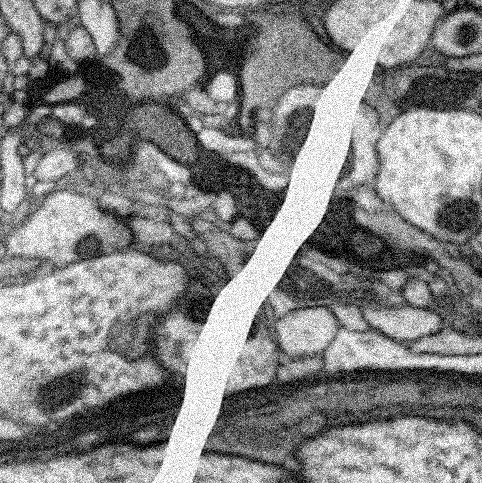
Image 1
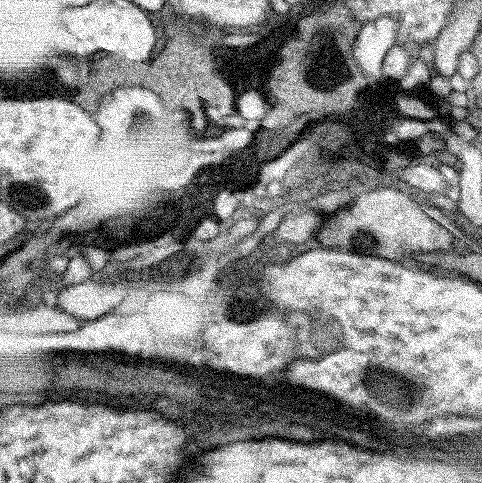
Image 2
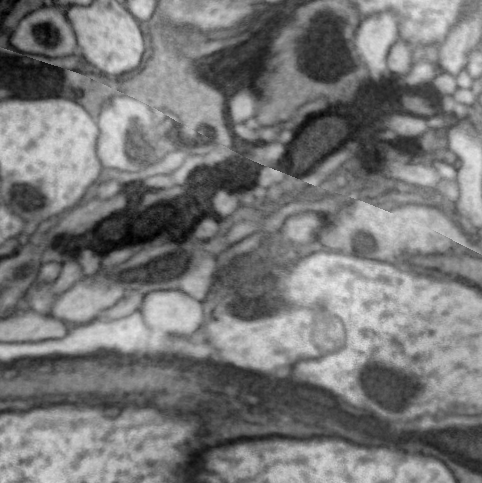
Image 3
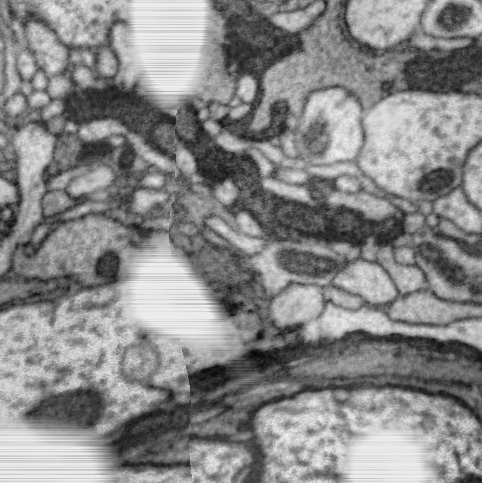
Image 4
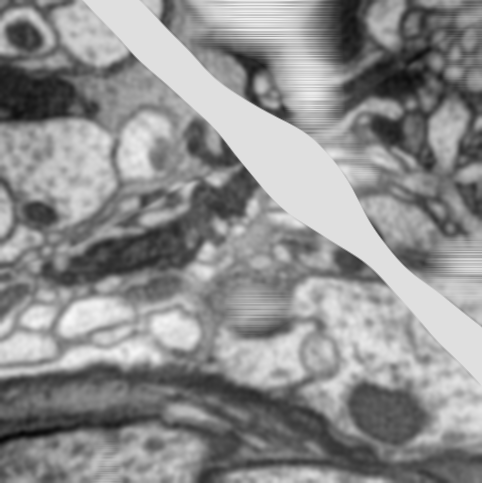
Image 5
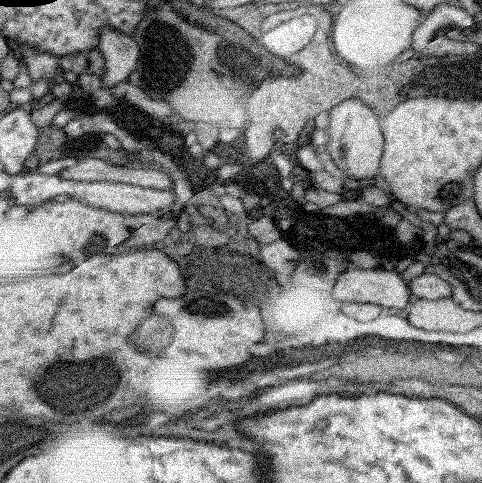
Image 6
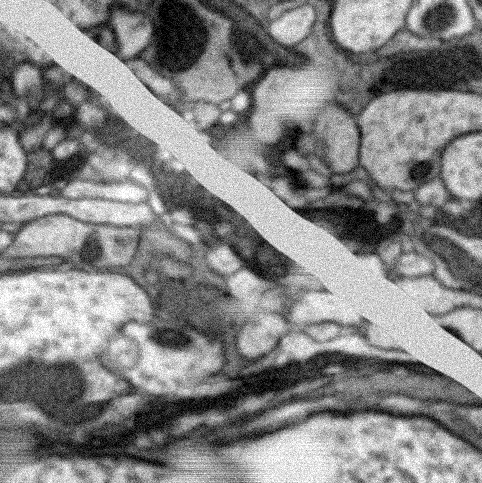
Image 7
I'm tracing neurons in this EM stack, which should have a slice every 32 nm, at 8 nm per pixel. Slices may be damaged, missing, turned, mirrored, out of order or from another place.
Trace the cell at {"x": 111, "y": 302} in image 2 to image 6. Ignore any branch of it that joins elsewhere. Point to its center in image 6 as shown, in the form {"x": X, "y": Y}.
{"x": 378, "y": 286}

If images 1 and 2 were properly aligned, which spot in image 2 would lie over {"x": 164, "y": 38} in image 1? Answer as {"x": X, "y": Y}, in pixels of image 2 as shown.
{"x": 309, "y": 57}

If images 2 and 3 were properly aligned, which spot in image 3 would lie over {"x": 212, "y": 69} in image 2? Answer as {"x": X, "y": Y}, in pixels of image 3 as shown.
{"x": 198, "y": 76}

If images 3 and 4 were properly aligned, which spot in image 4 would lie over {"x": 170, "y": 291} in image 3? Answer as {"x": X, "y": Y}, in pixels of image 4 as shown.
{"x": 300, "y": 286}

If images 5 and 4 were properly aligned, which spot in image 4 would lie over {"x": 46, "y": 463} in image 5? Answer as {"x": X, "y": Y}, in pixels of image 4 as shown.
{"x": 400, "y": 418}

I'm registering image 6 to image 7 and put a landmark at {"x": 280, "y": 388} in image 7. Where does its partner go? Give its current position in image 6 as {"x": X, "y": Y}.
{"x": 286, "y": 365}

